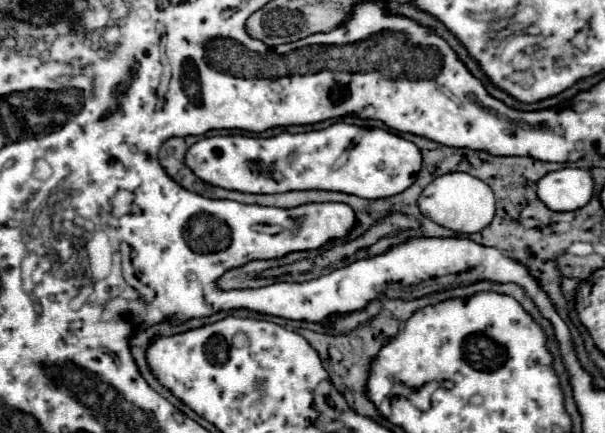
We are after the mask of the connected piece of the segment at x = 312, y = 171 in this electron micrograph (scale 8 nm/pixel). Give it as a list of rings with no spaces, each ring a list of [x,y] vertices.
[[[335,123],[319,132],[303,132],[289,134],[283,132],[273,138],[253,138],[253,136],[209,136],[199,140],[189,148],[187,166],[195,172],[197,178],[212,186],[249,192],[249,194],[283,194],[291,190],[327,190],[327,192],[345,192],[359,198],[389,198],[399,192],[405,192],[421,170],[421,150],[381,128],[365,130],[359,126],[345,123]]]

